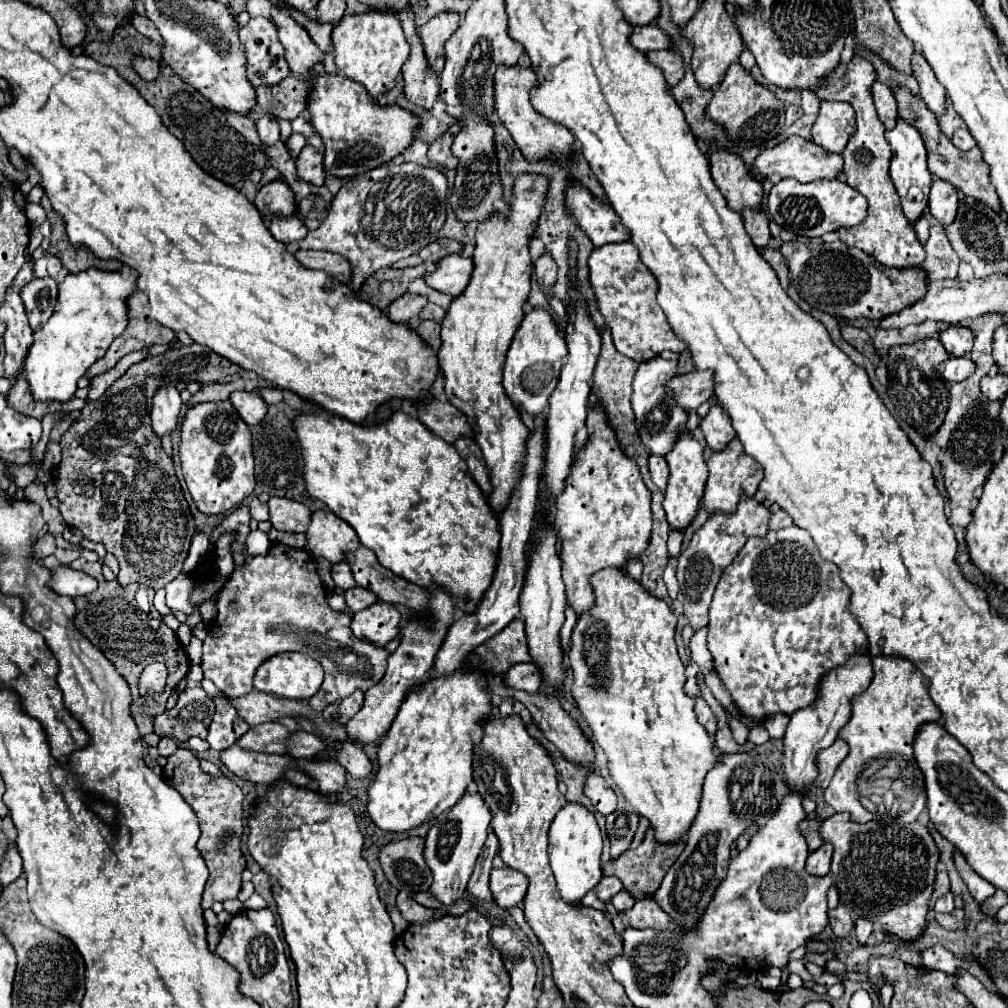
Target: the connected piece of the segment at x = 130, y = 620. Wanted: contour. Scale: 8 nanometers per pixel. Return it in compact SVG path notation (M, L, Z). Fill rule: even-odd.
M81 558L81 560L71 562L69 566L73 566L75 570L81 570L81 572L93 576L99 582L99 588L93 594L75 598L75 606L77 606L75 622L77 622L77 628L105 656L109 656L109 662L113 662L115 670L127 680L127 684L131 688L131 696L133 696L133 700L131 700L131 712L133 712L133 718L137 722L139 734L141 736L151 734L153 732L151 718L155 716L155 712L149 710L151 696L147 696L147 698L141 698L139 696L139 692L137 692L137 678L139 678L139 674L143 672L143 668L147 664L151 664L151 662L163 662L167 666L167 670L169 670L169 682L167 682L165 692L161 692L161 696L163 696L163 700L167 700L169 694L171 694L171 690L177 686L177 682L181 678L185 678L187 672L189 672L189 658L185 654L185 648L177 642L175 632L161 622L161 614L155 608L151 608L151 612L145 614L137 606L137 602L135 602L135 590L139 588L137 584L121 586L117 580L107 582L103 578L103 574L101 574L101 564L99 562L85 562ZM181 664L183 664L183 668L179 668ZM131 672L133 672L133 676L137 674L135 680L131 680Z

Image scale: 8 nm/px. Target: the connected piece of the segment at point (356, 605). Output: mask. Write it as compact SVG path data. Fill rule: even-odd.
M359 586L345 590L343 596L345 596L347 606L349 606L353 612L365 610L365 608L369 608L369 604L375 604L375 602L377 602L377 596L375 596L373 592L369 592L369 590L365 590L365 588L359 588Z

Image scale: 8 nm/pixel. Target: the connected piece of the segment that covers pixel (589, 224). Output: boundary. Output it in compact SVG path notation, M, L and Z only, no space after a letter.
M573 182L567 188L565 198L567 198L567 204L565 204L567 212L577 218L579 226L597 248L611 242L631 240L629 230L625 230L625 226L619 222L615 210L595 200L587 188Z

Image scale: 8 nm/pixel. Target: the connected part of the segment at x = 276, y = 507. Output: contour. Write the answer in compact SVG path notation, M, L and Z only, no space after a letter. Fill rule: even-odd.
M269 498L269 514L271 524L285 532L305 532L311 520L311 510L289 498Z

